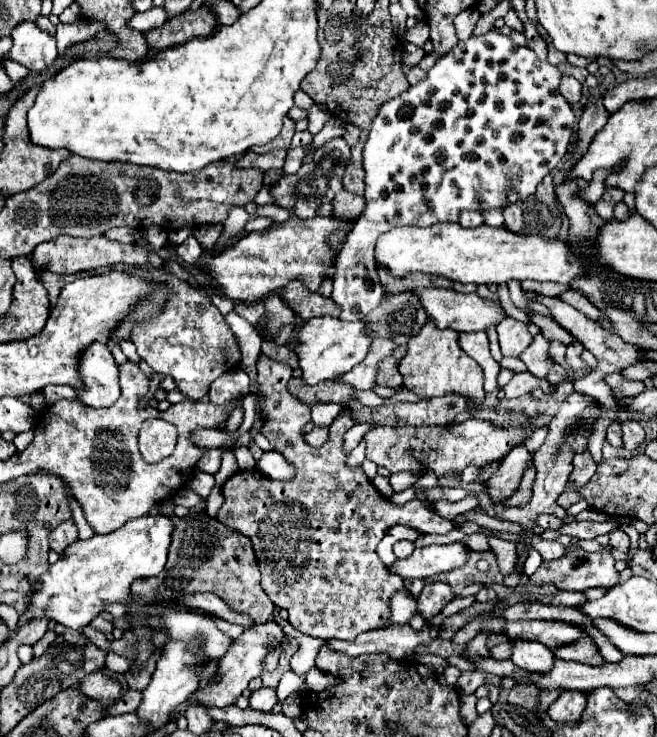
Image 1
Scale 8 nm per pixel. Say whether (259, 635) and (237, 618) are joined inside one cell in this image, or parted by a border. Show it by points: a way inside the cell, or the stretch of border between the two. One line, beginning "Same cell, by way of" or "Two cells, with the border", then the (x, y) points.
Two cells, with the border (245, 629), (254, 627), (256, 624)

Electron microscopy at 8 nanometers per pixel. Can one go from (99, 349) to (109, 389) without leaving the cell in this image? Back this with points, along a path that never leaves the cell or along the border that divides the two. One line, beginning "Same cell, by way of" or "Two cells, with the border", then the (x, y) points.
Same cell, by way of (103, 376)

